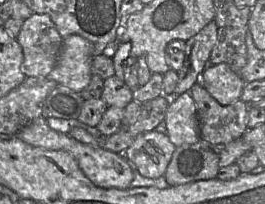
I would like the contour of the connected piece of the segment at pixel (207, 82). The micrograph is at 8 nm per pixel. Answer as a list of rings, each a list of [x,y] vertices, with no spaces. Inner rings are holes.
[[[226,63],[208,65],[201,74],[201,84],[222,105],[241,99],[245,81]]]

